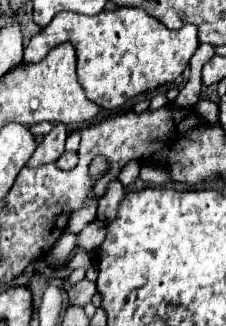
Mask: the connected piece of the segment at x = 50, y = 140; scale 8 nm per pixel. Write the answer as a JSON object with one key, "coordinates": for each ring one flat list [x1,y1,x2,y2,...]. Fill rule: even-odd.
{"coordinates":[[55,124,53,130,37,146,37,150,33,152,33,158,27,162,27,166,29,168,37,168,37,166,43,166,43,164,55,162,65,152,65,138,67,138,65,126,63,124]]}

